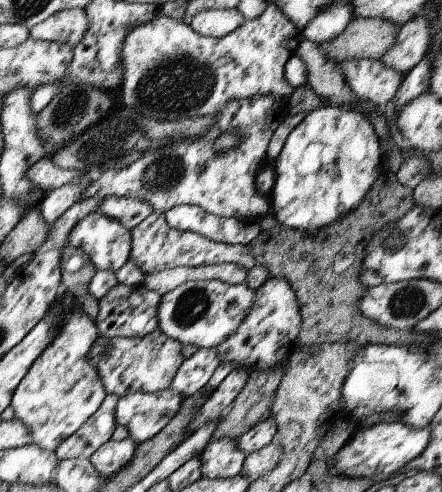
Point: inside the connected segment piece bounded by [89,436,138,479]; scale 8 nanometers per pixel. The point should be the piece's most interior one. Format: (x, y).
(112, 456)

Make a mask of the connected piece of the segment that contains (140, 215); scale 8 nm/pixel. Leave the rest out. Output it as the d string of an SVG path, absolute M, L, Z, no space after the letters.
M107 196L102 200L102 206L98 211L118 222L126 228L133 229L138 226L149 214L154 212L153 208L144 201L136 198Z

